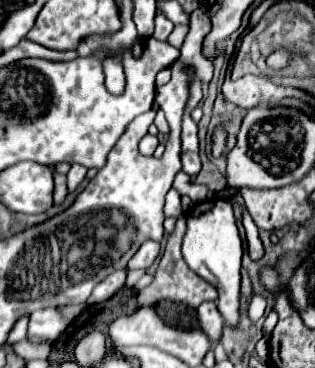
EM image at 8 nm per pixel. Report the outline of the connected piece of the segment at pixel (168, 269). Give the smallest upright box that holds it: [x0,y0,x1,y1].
[139,215,217,309]

